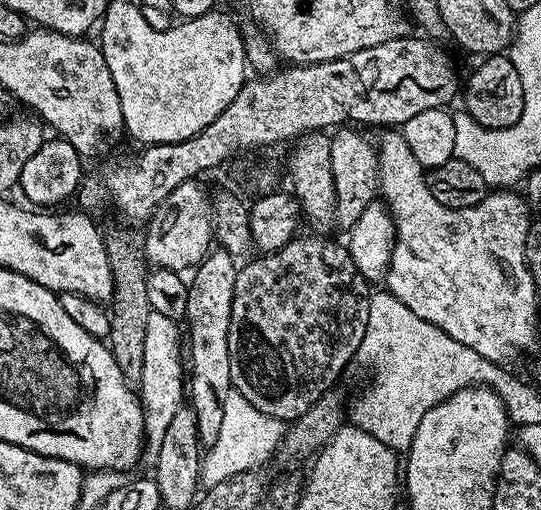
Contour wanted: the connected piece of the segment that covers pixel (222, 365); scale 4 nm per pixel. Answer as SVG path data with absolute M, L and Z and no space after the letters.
M224 250L210 251L209 255L197 265L188 281L187 314L184 323L189 324L187 332L187 364L193 367L193 373L187 376L187 396L195 410L195 420L199 426L199 438L202 449L208 450L215 446L215 438L222 427L223 412L227 396L233 388L231 382L231 358L229 357L229 331L231 330L231 298L235 294L235 278L237 277L238 261Z

